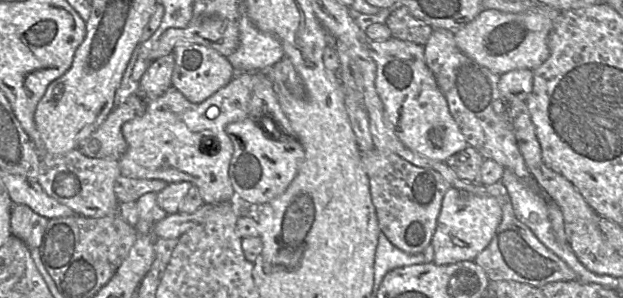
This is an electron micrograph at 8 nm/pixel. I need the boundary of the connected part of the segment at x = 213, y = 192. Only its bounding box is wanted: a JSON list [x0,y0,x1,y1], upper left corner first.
[119,73,252,204]

